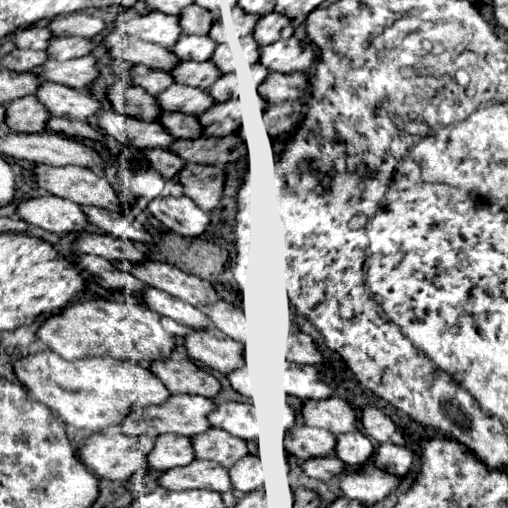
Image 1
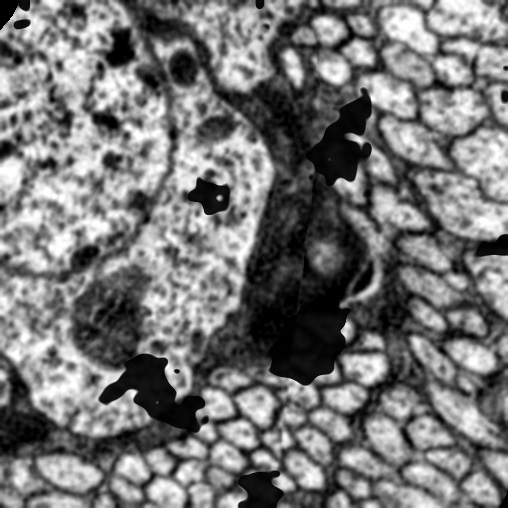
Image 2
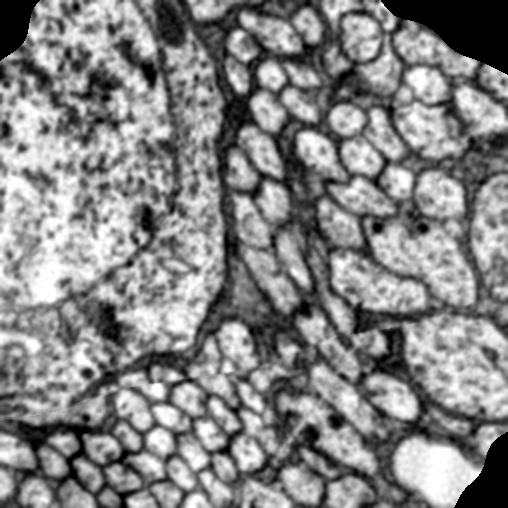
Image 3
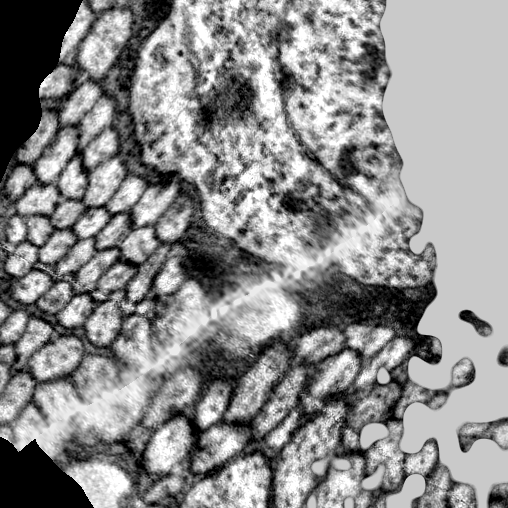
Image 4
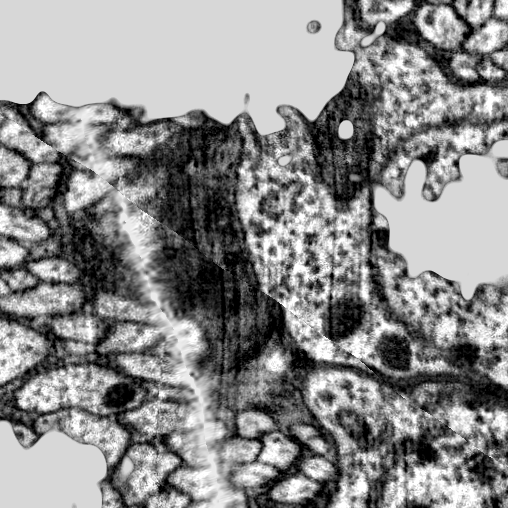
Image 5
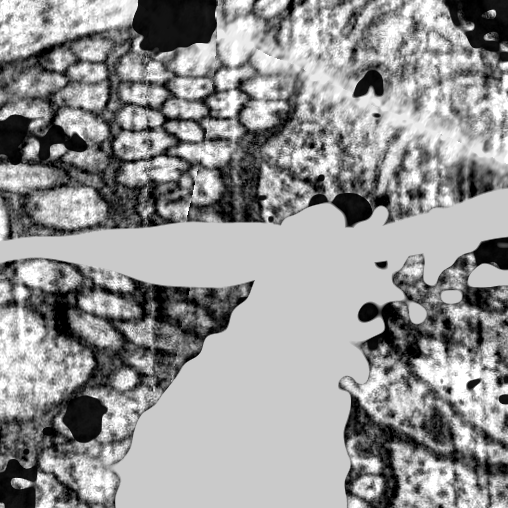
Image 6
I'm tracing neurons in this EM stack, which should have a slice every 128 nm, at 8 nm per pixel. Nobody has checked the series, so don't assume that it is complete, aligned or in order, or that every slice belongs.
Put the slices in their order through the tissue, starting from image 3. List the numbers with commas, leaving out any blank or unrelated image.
3, 1, 6, 4, 2, 5

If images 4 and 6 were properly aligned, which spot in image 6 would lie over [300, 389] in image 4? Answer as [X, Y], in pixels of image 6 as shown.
[154, 371]

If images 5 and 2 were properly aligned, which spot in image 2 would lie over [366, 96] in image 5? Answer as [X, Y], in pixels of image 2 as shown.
[73, 319]

